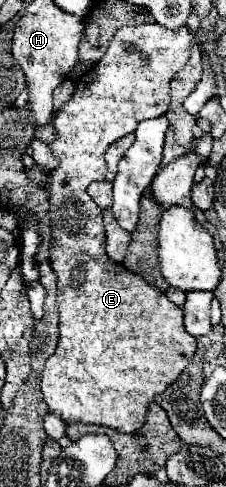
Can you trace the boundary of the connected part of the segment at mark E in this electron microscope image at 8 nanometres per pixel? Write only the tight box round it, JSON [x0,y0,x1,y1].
[24,23,202,433]

